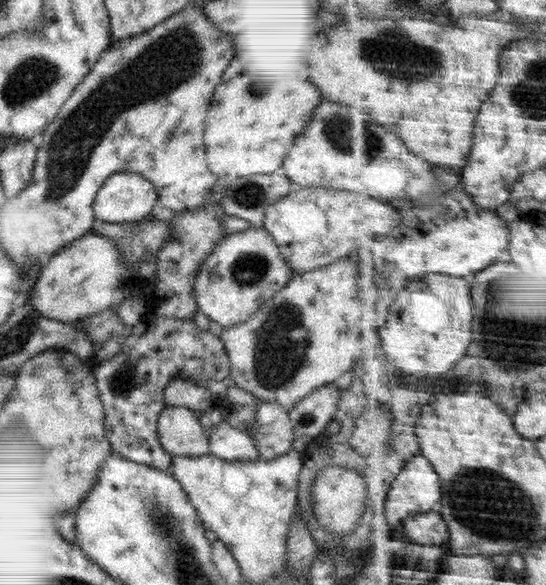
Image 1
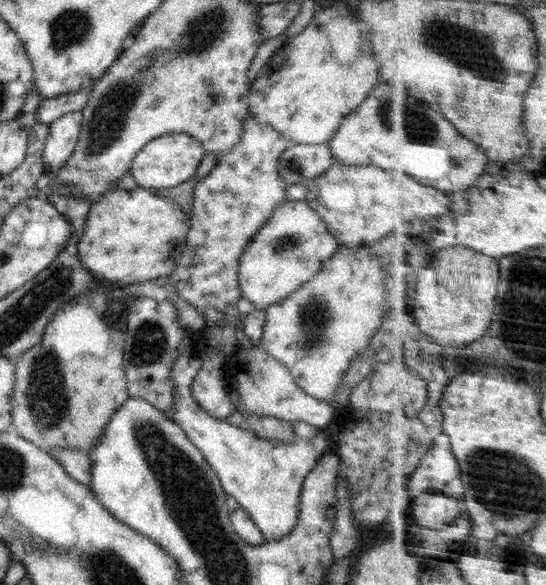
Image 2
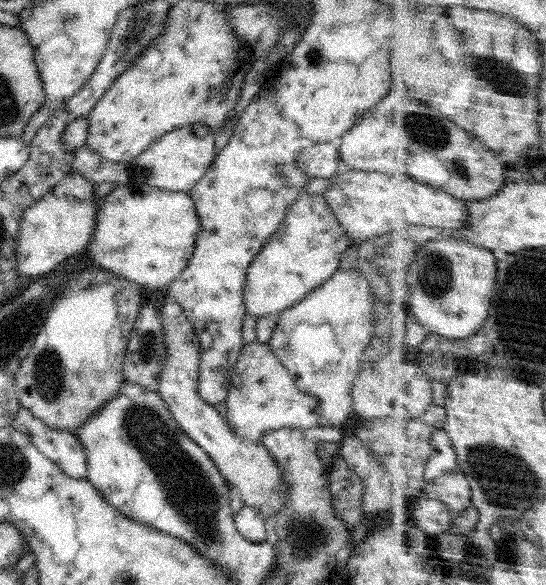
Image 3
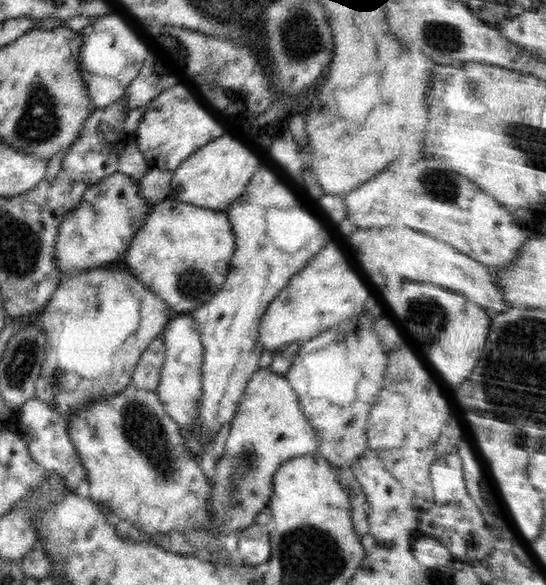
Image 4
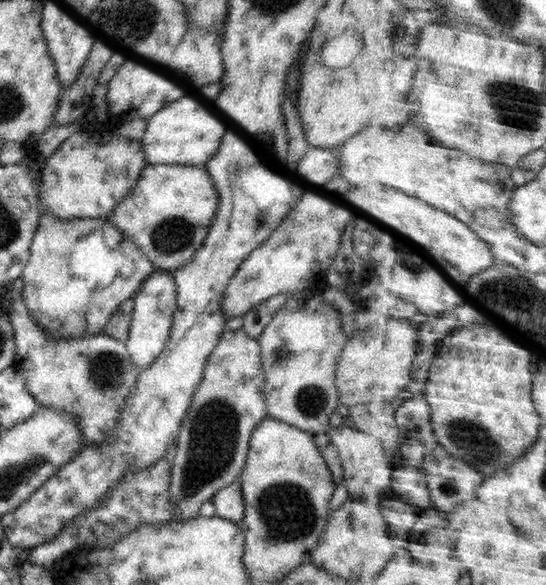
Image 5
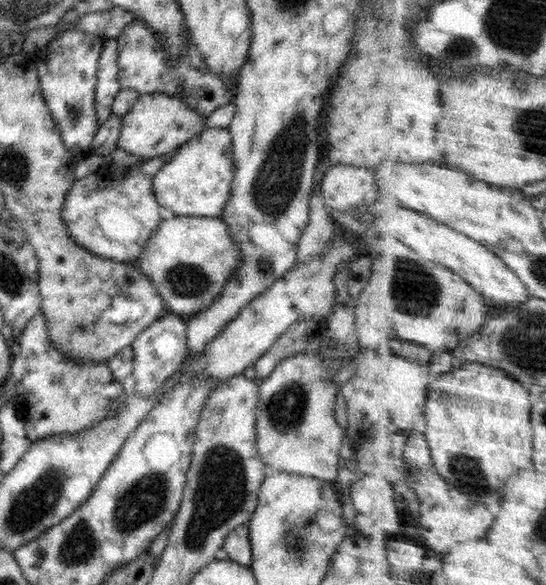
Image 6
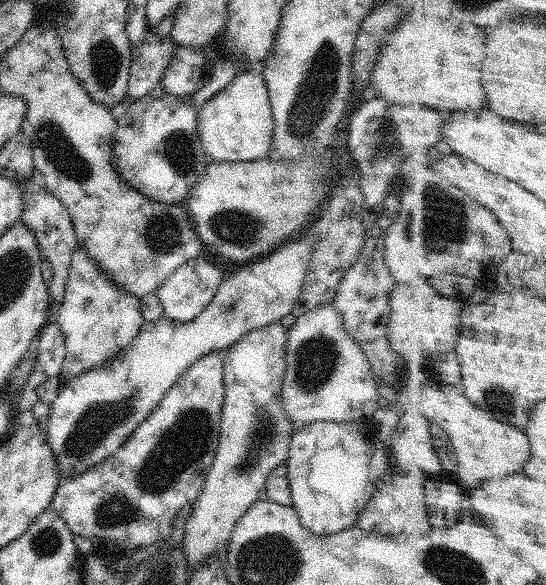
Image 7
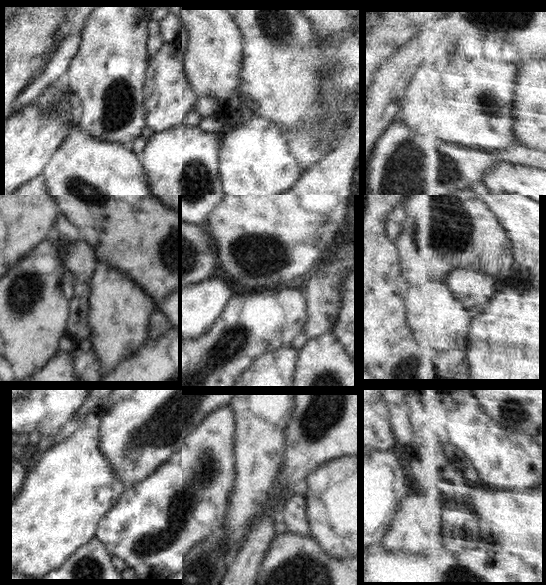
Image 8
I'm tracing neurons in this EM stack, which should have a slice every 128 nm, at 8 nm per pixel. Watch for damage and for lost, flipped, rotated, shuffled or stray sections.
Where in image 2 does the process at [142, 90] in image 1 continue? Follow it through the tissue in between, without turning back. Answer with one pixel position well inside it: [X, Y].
[187, 71]

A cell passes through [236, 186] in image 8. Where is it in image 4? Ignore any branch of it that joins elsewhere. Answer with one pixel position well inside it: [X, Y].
[215, 177]

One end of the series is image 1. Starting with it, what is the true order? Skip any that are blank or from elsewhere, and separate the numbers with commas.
1, 2, 3, 4, 5, 6, 7, 8

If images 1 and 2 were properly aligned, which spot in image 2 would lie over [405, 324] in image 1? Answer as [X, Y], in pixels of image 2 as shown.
[434, 303]

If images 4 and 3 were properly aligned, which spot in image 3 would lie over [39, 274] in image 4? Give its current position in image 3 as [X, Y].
[23, 265]

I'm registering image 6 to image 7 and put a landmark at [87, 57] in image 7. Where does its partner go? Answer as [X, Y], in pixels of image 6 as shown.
[62, 109]

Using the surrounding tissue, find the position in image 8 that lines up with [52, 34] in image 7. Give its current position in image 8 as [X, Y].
[65, 75]

